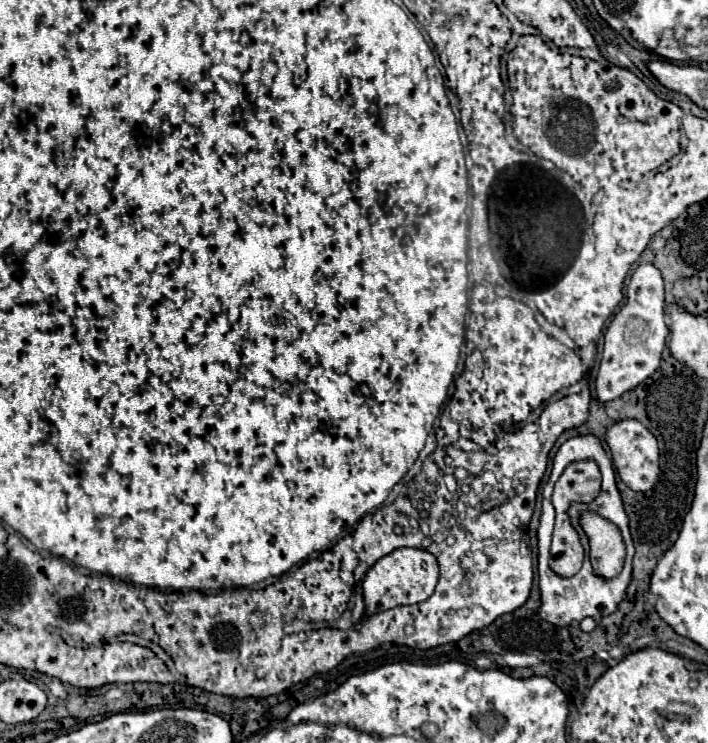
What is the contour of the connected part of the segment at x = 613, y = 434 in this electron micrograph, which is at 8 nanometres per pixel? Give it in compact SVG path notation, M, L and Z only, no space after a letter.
M622 420L614 426L610 426L608 430L608 438L606 438L610 452L612 452L612 462L620 474L622 482L634 490L634 492L646 492L650 490L660 476L660 452L658 452L658 442L654 440L654 436L650 434L650 430L646 426L642 426L638 420Z

